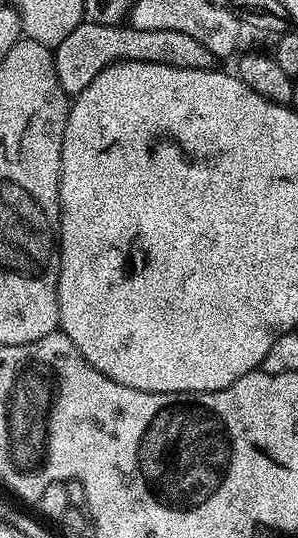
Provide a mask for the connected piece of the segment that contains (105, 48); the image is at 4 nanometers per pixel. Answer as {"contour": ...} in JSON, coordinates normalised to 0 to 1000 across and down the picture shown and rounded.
{"contour":[[[282,43],[258,48],[218,72],[218,100],[198,97],[181,102],[201,158],[232,178],[255,178],[279,169],[292,151],[312,149],[319,138],[339,134],[356,119],[376,119],[389,112],[466,112],[614,130],[725,128],[735,119],[732,104],[708,100],[708,93],[695,93],[681,78],[664,78],[641,71],[641,63],[614,63],[601,56],[480,56],[443,48],[332,45],[319,52],[326,82],[312,74],[285,82],[289,56]]]}

